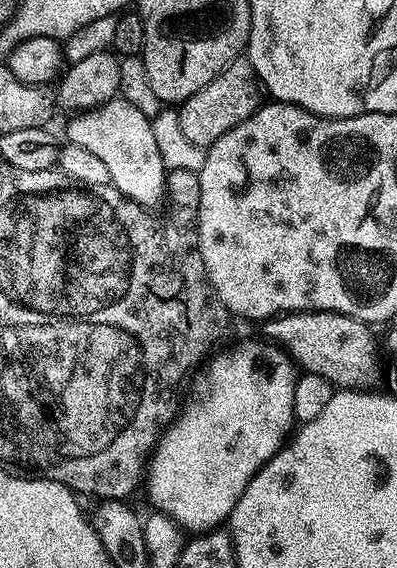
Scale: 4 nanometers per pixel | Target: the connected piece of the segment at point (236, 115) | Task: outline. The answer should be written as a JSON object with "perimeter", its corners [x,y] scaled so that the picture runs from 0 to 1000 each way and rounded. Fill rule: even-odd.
{"perimeter":[[[602,99],[574,113],[574,120],[564,120],[564,127],[554,127],[554,134],[544,134],[544,141],[514,148],[514,155],[494,162],[494,169],[484,169],[446,188],[453,225],[463,232],[463,241],[484,246],[484,254],[526,261],[547,243],[564,239],[564,232],[625,211],[625,204],[642,201],[662,180],[660,148],[635,113],[617,100]]]}

